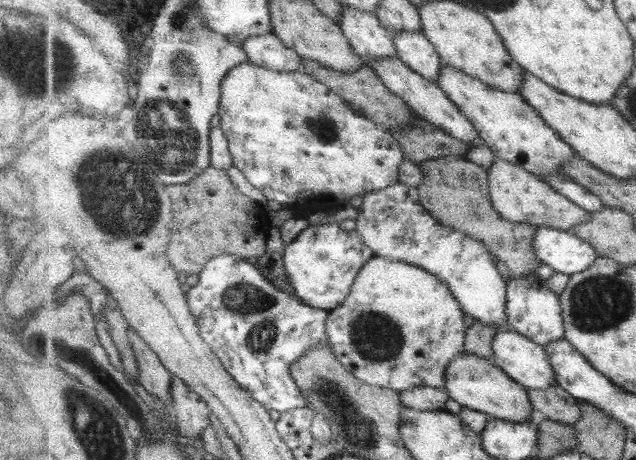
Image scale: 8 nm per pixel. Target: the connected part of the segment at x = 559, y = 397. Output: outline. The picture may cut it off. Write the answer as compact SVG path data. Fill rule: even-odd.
M559 384L552 385L544 391L528 389L528 396L530 396L532 406L536 411L553 421L575 425L583 417L583 412L579 407L580 400L570 395Z

